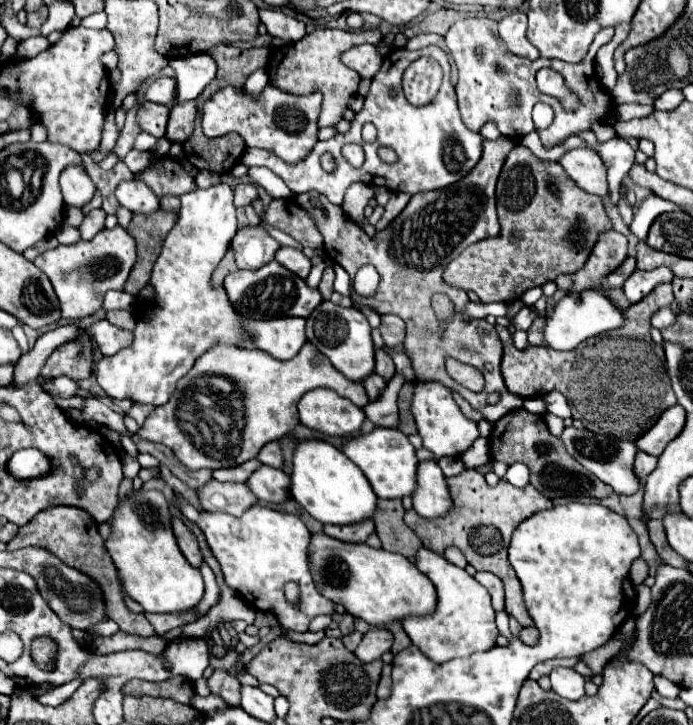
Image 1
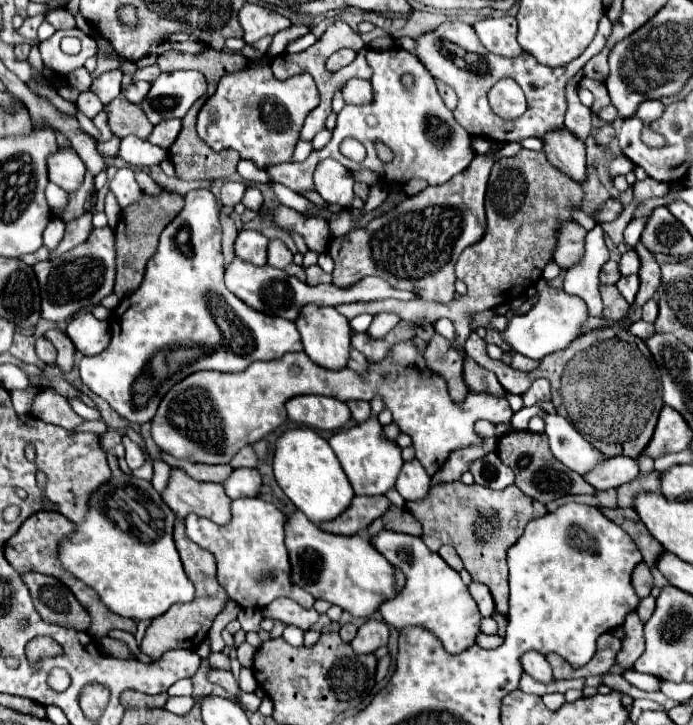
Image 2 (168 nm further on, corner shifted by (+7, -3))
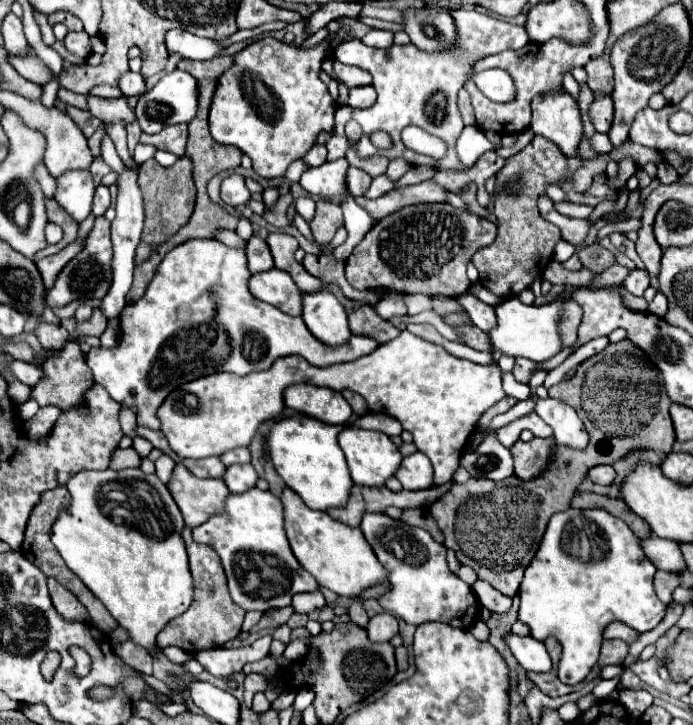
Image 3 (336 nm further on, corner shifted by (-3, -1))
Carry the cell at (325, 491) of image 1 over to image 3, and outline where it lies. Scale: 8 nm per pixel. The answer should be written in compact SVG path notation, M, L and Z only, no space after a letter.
M306 415L280 419L270 429L268 435L270 459L278 475L284 479L284 483L290 489L294 489L310 509L326 511L328 507L342 507L348 501L350 487L354 485L348 475L344 453L340 451L340 445L336 441L338 433L340 427L326 425Z

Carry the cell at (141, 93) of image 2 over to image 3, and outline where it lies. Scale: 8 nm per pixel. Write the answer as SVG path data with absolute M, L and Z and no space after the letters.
M124 71L118 79L118 87L124 95L142 95L146 93L146 83L142 79L140 73L132 73L132 71Z

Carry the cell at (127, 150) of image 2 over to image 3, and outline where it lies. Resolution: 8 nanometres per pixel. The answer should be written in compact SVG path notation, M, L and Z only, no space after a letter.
M138 143L136 145L136 149L134 149L134 161L138 163L138 165L142 165L144 161L148 161L148 159L152 159L154 157L154 153L156 153L156 149L154 147L148 147L148 145L142 145L142 143Z

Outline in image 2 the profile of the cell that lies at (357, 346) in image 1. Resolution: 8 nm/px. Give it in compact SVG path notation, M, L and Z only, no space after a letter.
M306 305L300 311L300 317L296 319L296 327L300 331L304 351L306 355L320 367L326 369L344 369L348 365L350 357L350 339L352 339L352 329L350 323L344 315L340 315L334 307L316 307L316 305Z

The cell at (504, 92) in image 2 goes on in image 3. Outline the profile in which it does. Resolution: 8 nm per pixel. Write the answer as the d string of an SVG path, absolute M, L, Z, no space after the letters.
M564 89L548 91L532 99L530 129L554 141L566 157L576 155L578 141L582 139L582 123L576 99Z

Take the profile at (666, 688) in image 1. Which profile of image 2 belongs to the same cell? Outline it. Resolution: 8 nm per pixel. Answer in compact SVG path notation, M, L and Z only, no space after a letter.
M626 671L624 679L628 683L632 683L638 689L644 691L660 691L660 679L656 679L654 675L646 675L646 673L638 673L638 671Z

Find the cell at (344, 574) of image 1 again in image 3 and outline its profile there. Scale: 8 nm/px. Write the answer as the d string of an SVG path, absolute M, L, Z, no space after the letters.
M290 487L282 491L280 501L284 505L284 529L292 553L300 565L314 575L318 585L334 591L336 595L356 597L362 589L384 583L384 567L380 567L380 561L368 547L368 541L358 527L348 527L332 519L326 511L312 511Z

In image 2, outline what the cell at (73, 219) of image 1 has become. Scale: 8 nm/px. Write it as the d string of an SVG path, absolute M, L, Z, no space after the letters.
M48 183L46 199L48 199L48 205L52 207L54 215L64 219L64 213L66 213L66 207L68 207L68 193L64 189L60 189L58 185L54 185L54 183Z

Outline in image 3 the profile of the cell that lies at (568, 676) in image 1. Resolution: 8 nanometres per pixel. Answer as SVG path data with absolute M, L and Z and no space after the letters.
M508 631L504 635L506 645L510 647L512 655L516 657L516 661L526 669L526 671L536 671L536 673L546 673L552 669L552 661L550 655L544 647L544 643L536 641L534 637L520 637L514 635L512 631Z

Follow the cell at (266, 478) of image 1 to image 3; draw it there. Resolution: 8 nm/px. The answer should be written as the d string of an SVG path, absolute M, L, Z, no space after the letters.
M250 463L246 465L230 465L224 471L224 483L230 489L230 493L244 493L252 489L258 481L258 475Z

